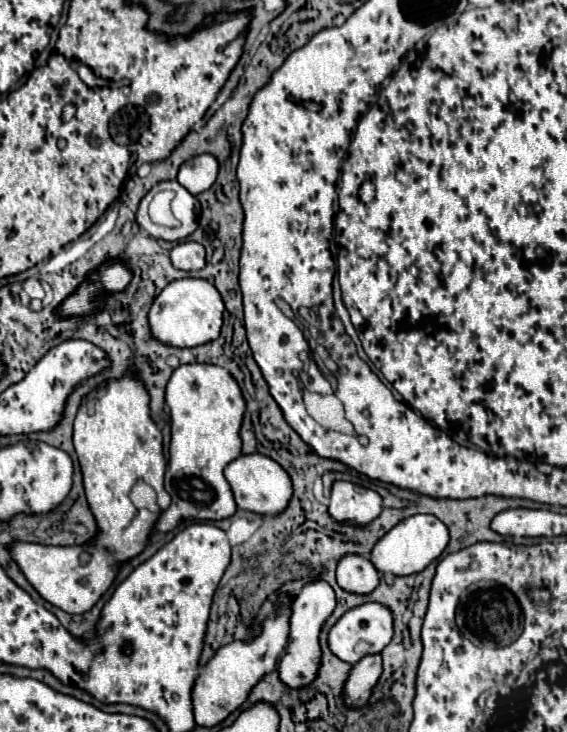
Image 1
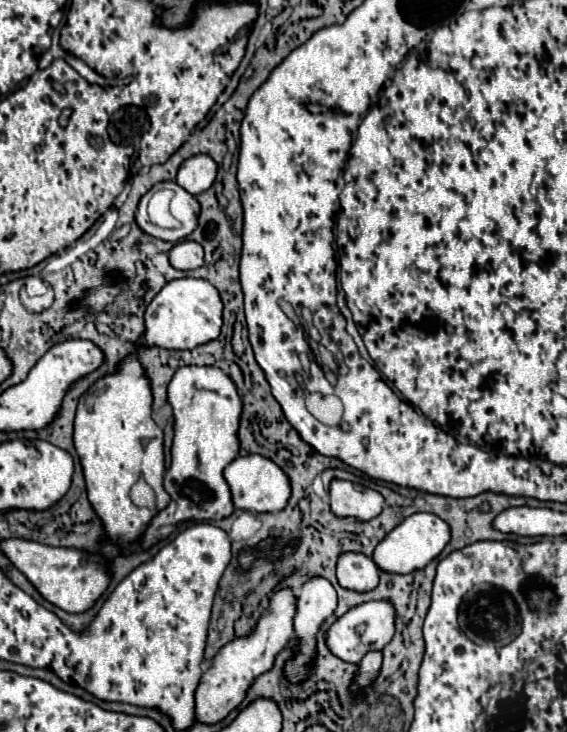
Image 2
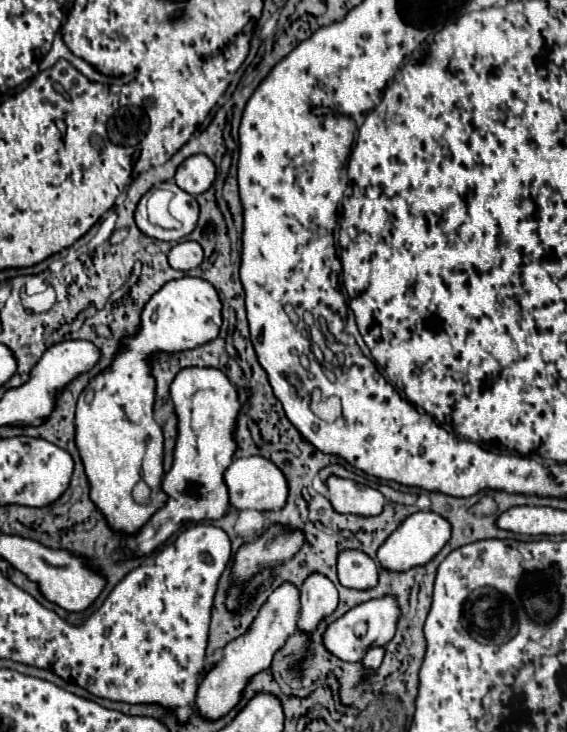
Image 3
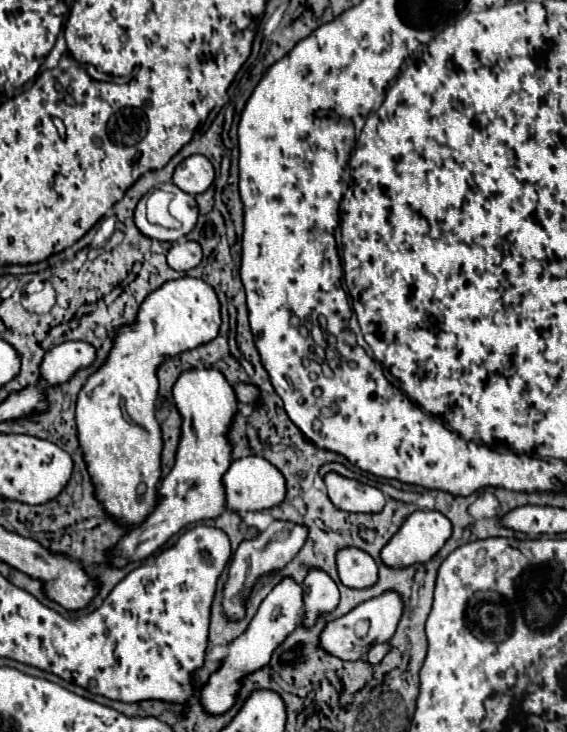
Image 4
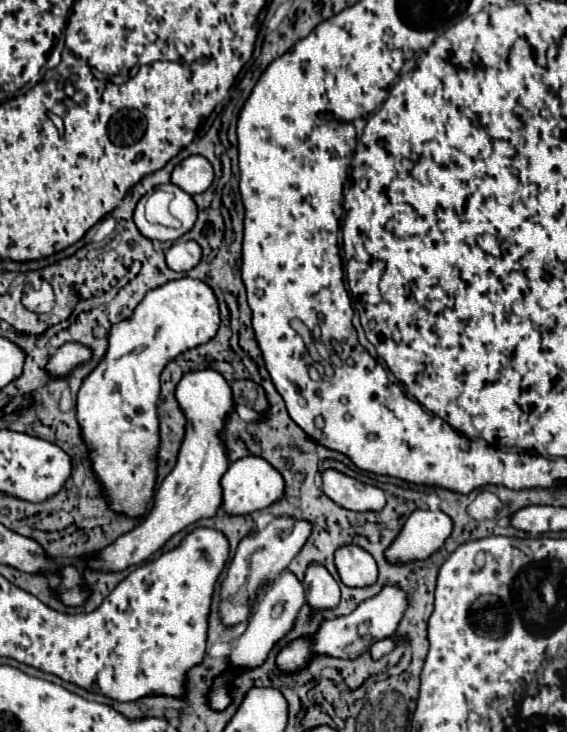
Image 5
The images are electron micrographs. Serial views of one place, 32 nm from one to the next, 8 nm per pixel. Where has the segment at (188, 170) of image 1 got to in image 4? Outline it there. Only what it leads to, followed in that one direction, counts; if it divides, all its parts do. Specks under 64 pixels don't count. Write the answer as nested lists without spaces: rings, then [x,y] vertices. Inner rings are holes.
[[[194,154],[178,164],[172,180],[180,190],[196,196],[206,192],[214,182],[214,166],[206,156]]]

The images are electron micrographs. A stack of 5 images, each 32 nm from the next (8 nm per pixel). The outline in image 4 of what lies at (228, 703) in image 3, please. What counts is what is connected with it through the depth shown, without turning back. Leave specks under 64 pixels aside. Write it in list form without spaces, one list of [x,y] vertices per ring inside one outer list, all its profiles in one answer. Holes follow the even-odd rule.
[[[284,578],[264,598],[264,602],[258,608],[258,614],[252,618],[248,630],[228,644],[228,654],[220,662],[220,668],[216,672],[212,672],[212,676],[208,678],[208,684],[204,684],[204,688],[200,688],[200,706],[204,708],[204,712],[208,712],[210,716],[220,716],[236,704],[238,692],[240,692],[240,680],[244,680],[244,676],[248,676],[248,672],[256,672],[256,670],[264,668],[264,664],[268,664],[268,660],[272,658],[272,652],[278,646],[282,646],[286,636],[292,634],[296,630],[296,626],[300,624],[300,614],[302,614],[302,588],[292,578]]]

